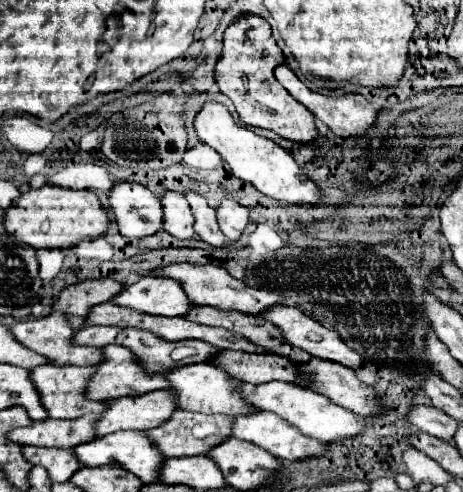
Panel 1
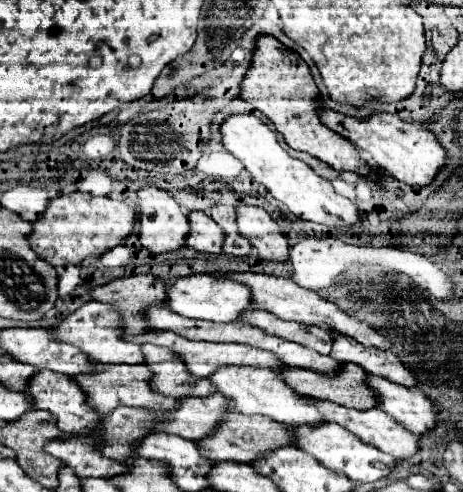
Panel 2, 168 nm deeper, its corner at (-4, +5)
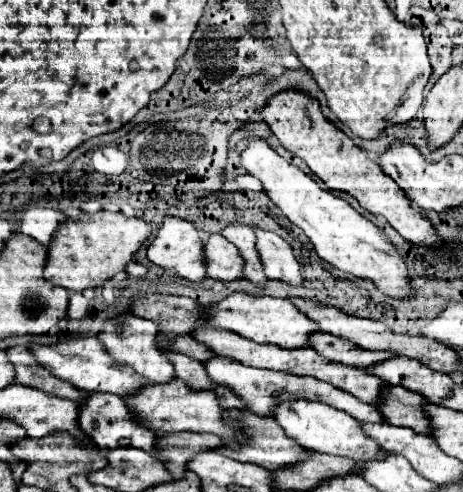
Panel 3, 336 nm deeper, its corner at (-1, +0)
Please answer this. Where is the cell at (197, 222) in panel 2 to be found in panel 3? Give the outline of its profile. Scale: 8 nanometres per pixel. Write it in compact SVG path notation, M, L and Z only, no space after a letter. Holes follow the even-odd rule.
M212 234L206 244L206 268L208 276L220 282L234 282L246 278L242 274L242 254L234 244L230 244L224 236Z

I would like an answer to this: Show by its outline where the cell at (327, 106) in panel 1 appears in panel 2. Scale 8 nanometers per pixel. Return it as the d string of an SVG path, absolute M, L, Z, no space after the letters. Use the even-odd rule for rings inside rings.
M327 107L319 109L319 117L333 131L337 131L355 147L365 151L365 155L369 155L379 169L391 171L389 175L409 185L427 185L435 177L435 173L445 165L447 155L443 147L437 143L435 135L419 127L419 123L405 123L391 113L377 113L367 119L355 119L351 115L343 115Z

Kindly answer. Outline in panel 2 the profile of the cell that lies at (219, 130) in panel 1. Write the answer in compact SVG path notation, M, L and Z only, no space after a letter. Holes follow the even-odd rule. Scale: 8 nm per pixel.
M251 113L249 115L229 115L221 123L219 131L223 137L223 147L245 165L245 169L251 173L255 181L265 185L267 191L277 201L287 205L287 209L295 213L299 219L315 221L331 229L347 229L359 223L357 205L349 201L347 197L341 197L333 189L331 181L319 177L309 165L305 165L299 159L289 157L289 153L281 149L277 135Z

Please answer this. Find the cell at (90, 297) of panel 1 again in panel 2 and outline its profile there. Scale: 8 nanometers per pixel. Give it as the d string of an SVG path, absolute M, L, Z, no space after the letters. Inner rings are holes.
M151 273L121 277L93 287L91 299L117 307L117 311L121 311L121 319L125 319L125 331L129 335L137 335L149 329L143 321L143 309L159 305L165 299L165 283Z

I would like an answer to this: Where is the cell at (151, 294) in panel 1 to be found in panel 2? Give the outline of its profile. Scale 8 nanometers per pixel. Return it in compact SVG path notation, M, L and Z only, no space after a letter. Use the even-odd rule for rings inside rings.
M201 273L179 277L175 283L165 287L165 293L167 293L167 297L165 297L163 305L189 319L209 319L209 321L231 323L231 321L237 321L241 311L251 307L249 289L245 285L239 285L229 279L213 279L213 277L201 275Z

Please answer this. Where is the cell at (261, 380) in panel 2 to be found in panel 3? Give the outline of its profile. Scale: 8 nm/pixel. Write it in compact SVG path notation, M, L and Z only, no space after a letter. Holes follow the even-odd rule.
M308 400L284 402L276 408L274 418L290 438L294 438L298 444L302 444L308 450L316 450L332 456L344 456L356 462L366 462L374 458L380 460L382 456L388 456L388 452L382 446L374 444L374 440L362 432L362 426L356 418L352 418L342 410L330 408L322 402L308 402Z

